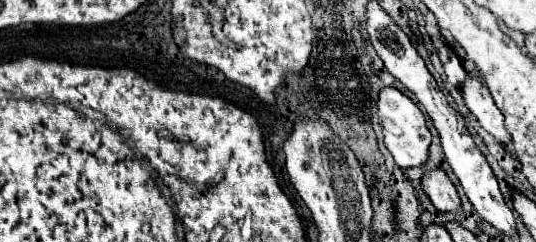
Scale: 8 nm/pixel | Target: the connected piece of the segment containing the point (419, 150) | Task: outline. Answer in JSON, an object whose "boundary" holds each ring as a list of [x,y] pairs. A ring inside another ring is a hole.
{"boundary":[[[383,87],[379,91],[379,99],[377,99],[377,115],[379,115],[381,127],[383,127],[385,147],[393,155],[395,163],[403,169],[425,165],[429,143],[431,143],[431,133],[425,125],[425,117],[419,111],[419,107],[407,95],[403,95],[399,89]]]}

